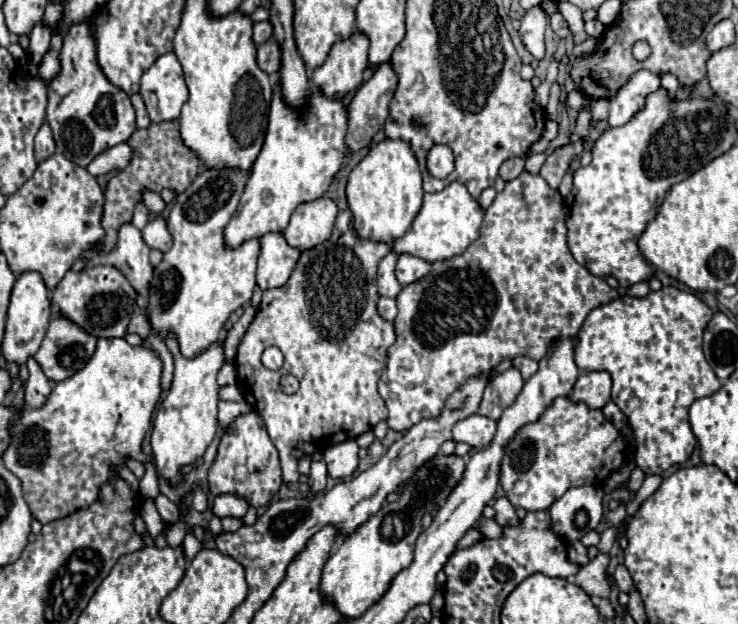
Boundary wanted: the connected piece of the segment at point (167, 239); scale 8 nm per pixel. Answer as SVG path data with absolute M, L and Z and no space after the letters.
M154 217L152 221L148 221L148 225L142 229L142 237L148 247L158 249L162 253L172 247L172 235L164 217Z

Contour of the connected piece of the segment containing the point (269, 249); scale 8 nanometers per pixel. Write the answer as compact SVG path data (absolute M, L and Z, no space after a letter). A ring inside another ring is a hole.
M268 233L260 241L256 281L262 291L268 287L284 287L300 257L298 249L290 247L282 233Z

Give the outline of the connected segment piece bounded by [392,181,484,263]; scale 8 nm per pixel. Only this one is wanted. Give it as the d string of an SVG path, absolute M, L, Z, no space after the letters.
M454 181L440 193L426 193L422 209L418 211L414 223L410 225L408 233L392 241L392 251L396 255L416 255L428 263L444 261L456 255L462 255L466 247L478 237L478 229L482 223L484 211L468 193L468 189Z

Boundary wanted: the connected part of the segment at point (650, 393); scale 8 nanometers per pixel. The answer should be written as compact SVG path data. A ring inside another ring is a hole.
M664 287L660 291L650 291L646 297L620 297L594 309L578 333L576 365L580 371L608 371L612 375L612 401L628 417L640 449L640 469L646 475L662 475L670 467L690 459L696 447L696 437L688 421L688 409L696 399L712 395L722 387L702 353L702 333L708 325L708 319L712 319L712 311L694 293L676 287Z

